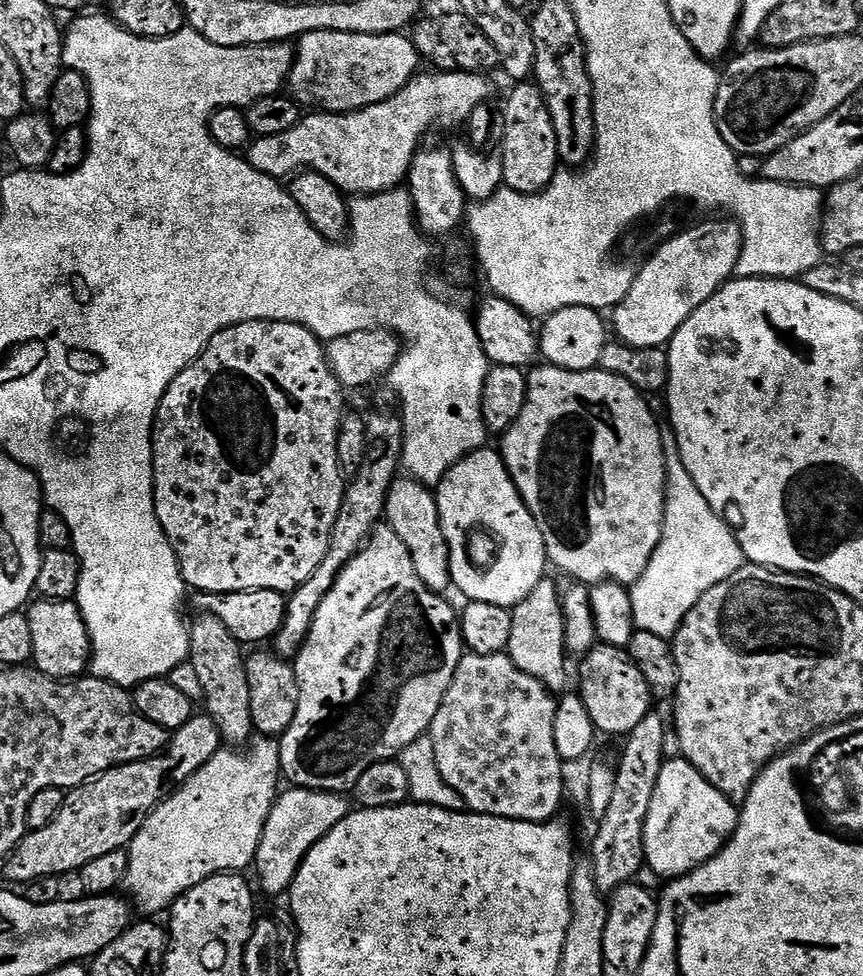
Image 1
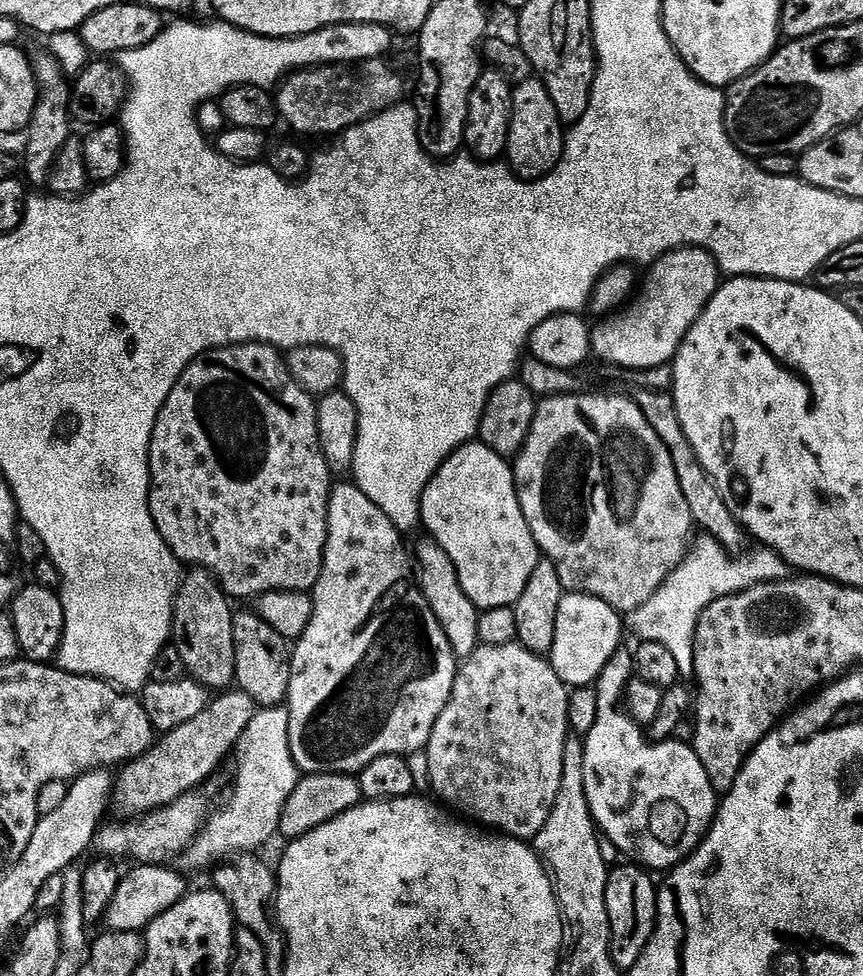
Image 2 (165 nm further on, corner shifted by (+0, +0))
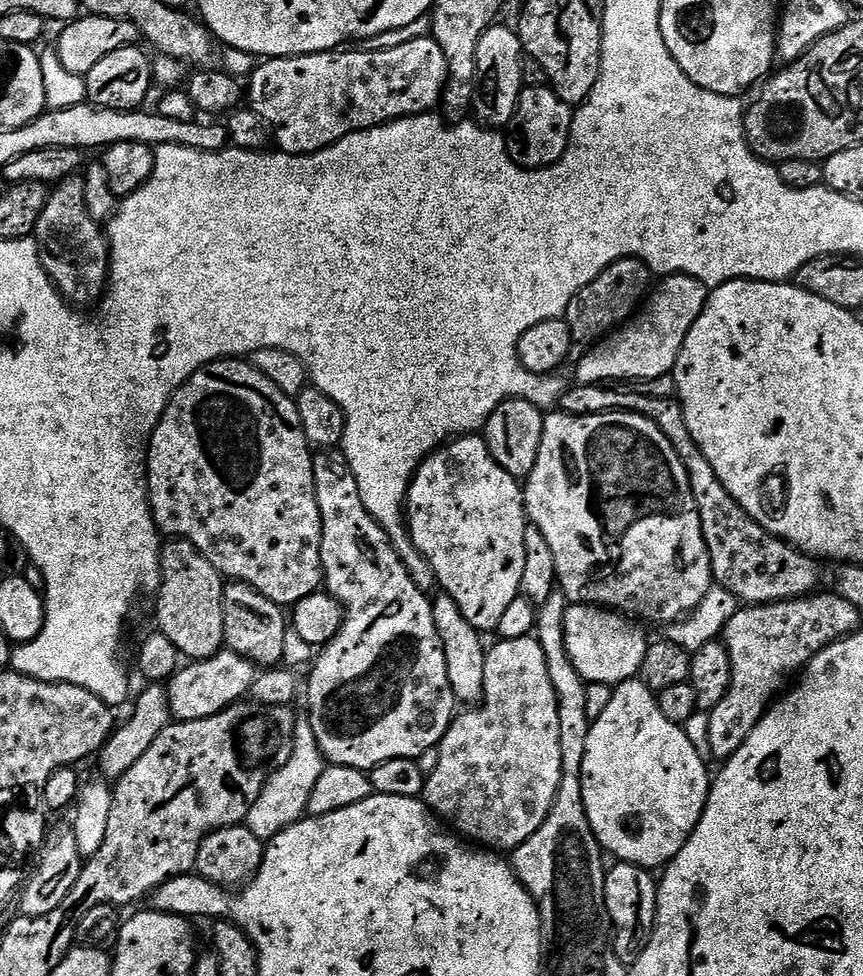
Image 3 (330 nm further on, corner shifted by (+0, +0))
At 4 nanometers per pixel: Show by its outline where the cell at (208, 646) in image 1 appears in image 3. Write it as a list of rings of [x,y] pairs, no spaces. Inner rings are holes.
[[[172,538],[160,549],[160,587],[155,593],[155,627],[174,646],[178,646],[181,657],[189,661],[205,660],[217,656],[225,647],[224,597],[225,577],[199,552],[189,540]]]

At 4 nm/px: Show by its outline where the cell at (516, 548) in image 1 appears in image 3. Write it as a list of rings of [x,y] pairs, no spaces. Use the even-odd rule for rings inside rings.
[[[465,434],[453,439],[421,462],[416,476],[412,479],[412,485],[408,487],[406,523],[414,546],[418,546],[418,550],[426,558],[426,562],[430,562],[430,566],[436,575],[436,583],[442,589],[443,595],[454,598],[454,602],[458,602],[458,610],[462,610],[462,618],[466,618],[466,622],[470,622],[470,626],[474,626],[477,632],[481,634],[495,633],[496,627],[502,622],[502,614],[506,614],[510,602],[514,602],[514,598],[520,595],[522,570],[526,570],[526,530],[530,527],[530,521],[524,510],[524,494],[521,481],[508,474],[494,460],[483,435]]]

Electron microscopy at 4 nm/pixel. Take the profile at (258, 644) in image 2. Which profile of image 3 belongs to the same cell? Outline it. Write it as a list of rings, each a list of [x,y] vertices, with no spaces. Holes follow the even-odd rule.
[[[228,582],[224,586],[222,614],[227,651],[246,658],[260,670],[271,670],[281,663],[286,634],[290,630],[285,609],[281,605],[270,602],[270,598],[258,594],[258,590],[250,586]]]

